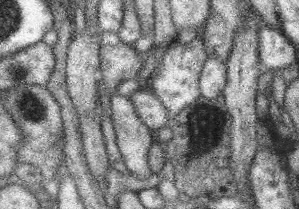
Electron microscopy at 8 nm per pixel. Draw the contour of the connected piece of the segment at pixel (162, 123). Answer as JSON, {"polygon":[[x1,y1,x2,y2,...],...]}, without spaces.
{"polygon":[[139,90,130,96,130,101,132,101,138,117,150,131,155,128,160,129,169,126,170,117,168,117,168,110,153,92,142,92,142,90]]}

